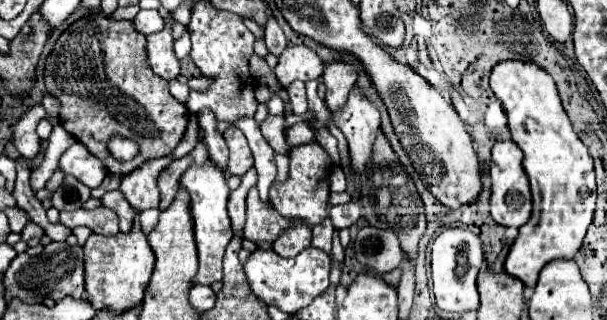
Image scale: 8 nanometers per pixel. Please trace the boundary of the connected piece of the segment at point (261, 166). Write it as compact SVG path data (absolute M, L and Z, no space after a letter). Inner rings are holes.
M239 119L239 123L233 123L233 125L239 127L249 141L249 147L251 147L253 157L255 157L255 169L259 173L259 183L257 183L259 197L267 207L271 207L269 187L273 185L275 175L277 175L275 151L271 151L271 145L263 139L263 135L259 131L259 125L253 119Z

